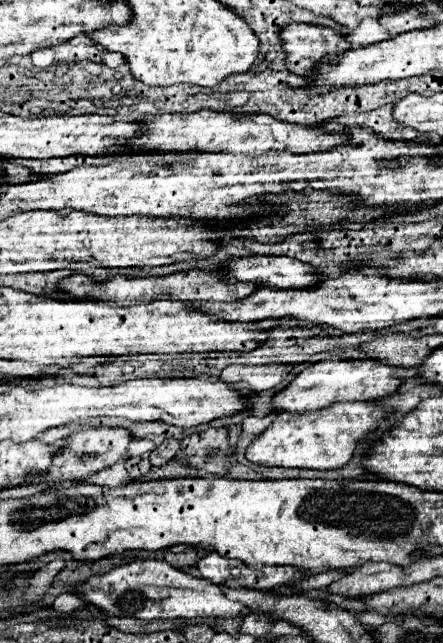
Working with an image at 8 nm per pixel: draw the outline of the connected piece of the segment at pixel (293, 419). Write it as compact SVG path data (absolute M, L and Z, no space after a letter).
M342 402L312 414L288 414L282 412L276 420L254 438L246 448L246 460L262 466L282 466L282 468L314 468L332 470L342 468L356 448L356 444L366 438L388 412L380 404L360 404Z

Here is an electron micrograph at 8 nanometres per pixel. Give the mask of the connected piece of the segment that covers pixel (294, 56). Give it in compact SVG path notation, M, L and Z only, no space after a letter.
M296 22L286 24L280 30L280 42L286 52L286 68L300 76L312 72L324 56L350 50L350 44L336 30Z

